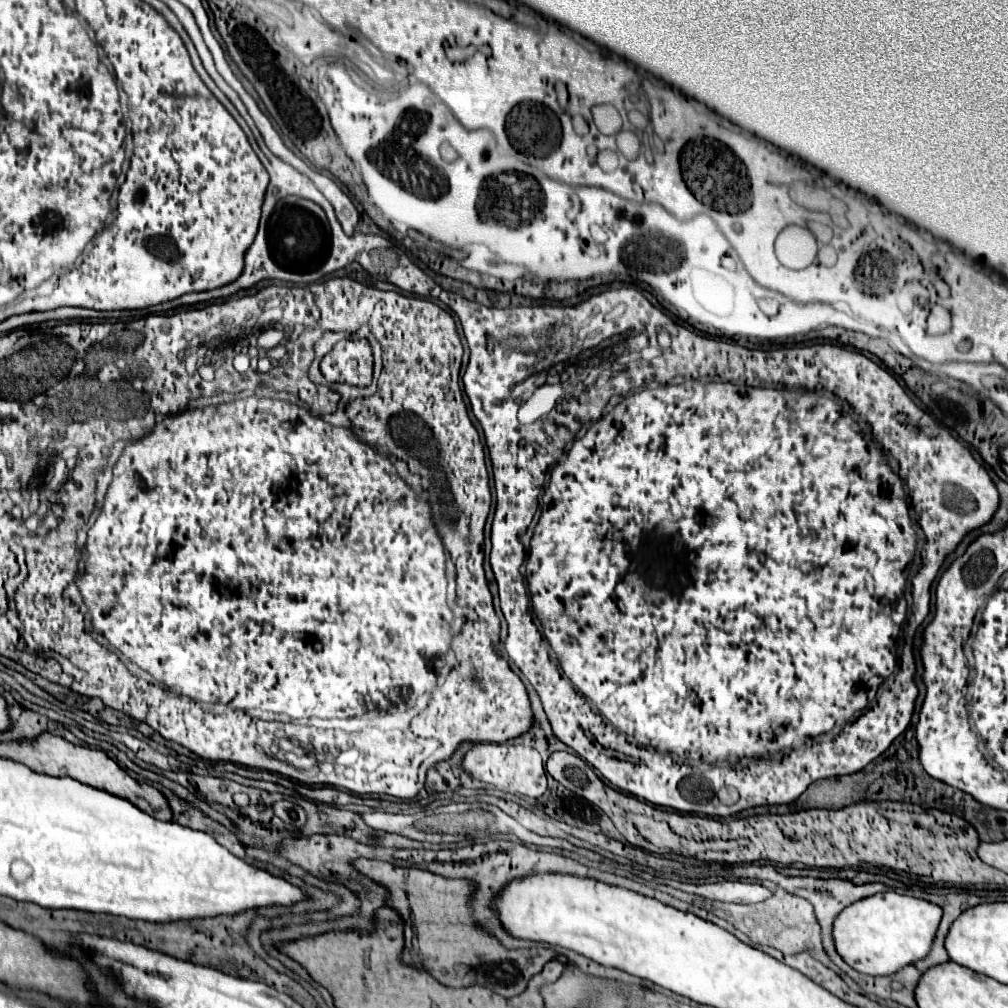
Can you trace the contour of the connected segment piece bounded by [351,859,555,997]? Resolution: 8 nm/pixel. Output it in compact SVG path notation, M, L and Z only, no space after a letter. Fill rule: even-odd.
M355 859L351 863L355 871L369 877L389 891L385 901L387 907L395 909L403 923L403 953L401 963L423 967L429 971L441 985L447 987L471 987L479 983L501 997L515 997L525 991L529 979L541 971L541 967L555 957L551 949L539 949L535 957L525 959L525 949L509 951L491 935L479 931L471 919L469 911L469 883L459 879L445 879L421 869L393 867L383 861Z

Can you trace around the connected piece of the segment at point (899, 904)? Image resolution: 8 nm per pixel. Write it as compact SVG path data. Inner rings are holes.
M893 891L877 893L851 903L833 921L833 943L843 961L865 975L891 975L905 965L927 957L941 921L941 907Z

